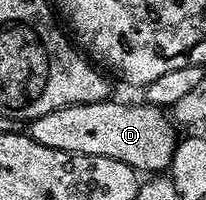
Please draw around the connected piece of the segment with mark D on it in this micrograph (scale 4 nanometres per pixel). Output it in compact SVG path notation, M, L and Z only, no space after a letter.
M138 101L132 107L129 103L73 103L70 107L55 109L43 117L32 120L28 124L27 134L39 145L47 145L47 149L63 149L72 155L102 155L111 157L115 161L123 161L138 173L161 173L168 168L173 151L177 148L179 135L173 132L175 123L162 108L150 107L144 101Z

